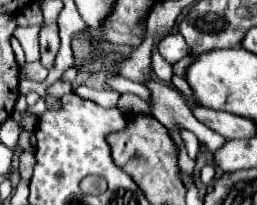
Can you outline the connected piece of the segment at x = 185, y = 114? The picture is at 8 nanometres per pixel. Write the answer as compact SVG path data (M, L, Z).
M147 80L145 82L147 90L151 92L149 98L149 108L151 114L169 130L171 140L177 144L179 148L179 168L185 174L195 174L195 162L189 160L187 156L187 148L185 142L181 138L181 130L191 130L201 142L207 144L207 148L213 152L219 146L223 146L223 138L219 134L215 134L213 130L209 130L207 126L203 126L189 110L185 98L181 92L177 92L175 88L171 88L165 82L157 82L157 80Z

